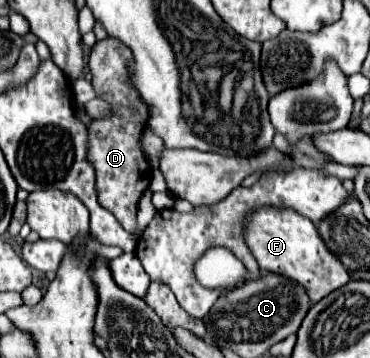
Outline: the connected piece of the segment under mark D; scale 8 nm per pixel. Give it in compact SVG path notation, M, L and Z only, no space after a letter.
M106 37L104 41L98 41L92 47L90 53L90 71L94 75L92 85L98 97L112 105L114 113L108 119L98 119L90 123L88 159L96 169L96 189L98 189L100 205L108 209L126 231L136 235L138 201L144 195L144 191L150 187L150 177L152 177L152 167L142 149L142 133L148 123L150 105L144 103L142 95L138 95L138 89L132 87L132 73L128 69L130 61L132 61L132 51L114 37Z

